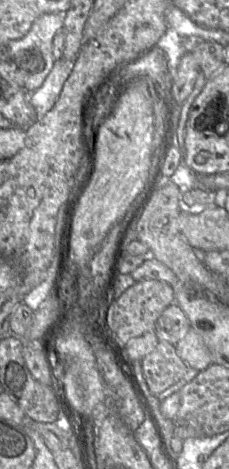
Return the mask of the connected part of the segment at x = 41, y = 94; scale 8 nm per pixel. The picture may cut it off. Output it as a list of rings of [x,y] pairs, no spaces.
[[[58,59],[42,85],[29,93],[29,102],[36,111],[37,119],[41,119],[52,109],[72,69],[72,61]]]

